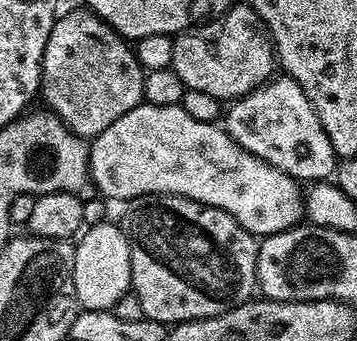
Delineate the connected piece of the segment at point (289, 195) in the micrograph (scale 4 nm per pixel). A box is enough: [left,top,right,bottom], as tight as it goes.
[90,103,304,238]

